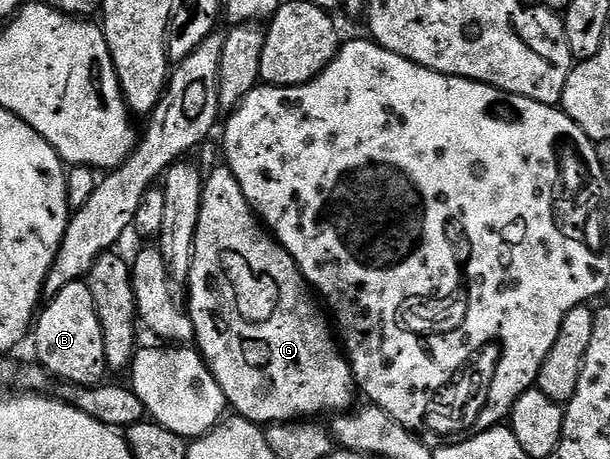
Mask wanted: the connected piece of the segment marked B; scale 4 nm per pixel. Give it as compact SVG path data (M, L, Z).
M88 280L67 283L63 291L48 298L47 304L35 318L31 330L32 341L33 349L37 352L36 364L56 380L58 377L58 382L90 386L102 384L106 380L103 327L99 327L99 311L95 311L95 299L91 295Z

